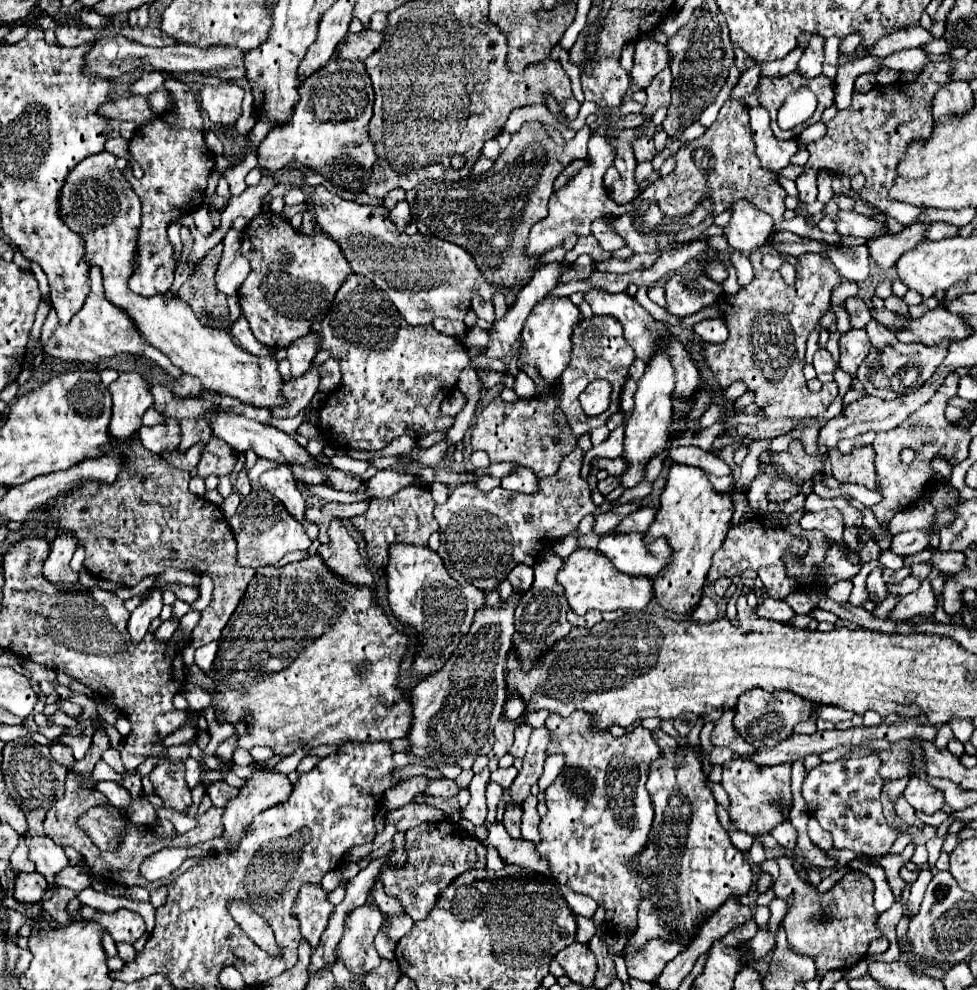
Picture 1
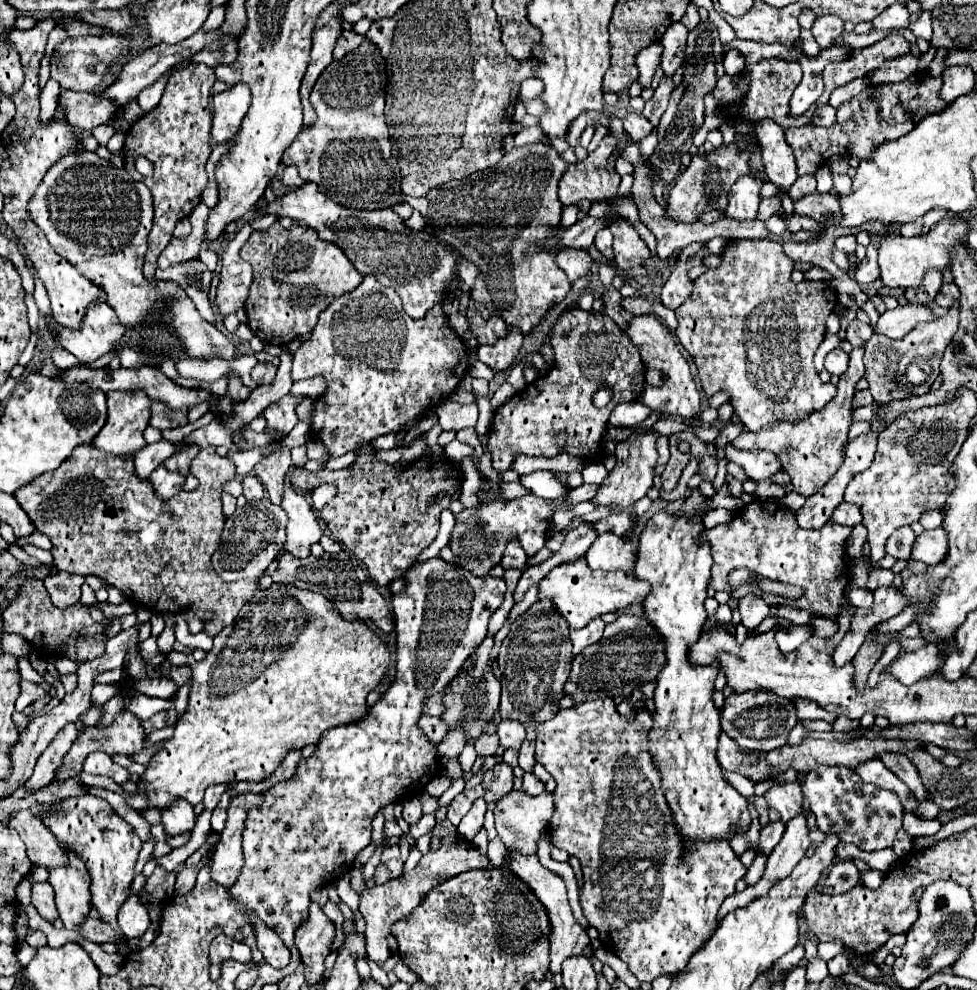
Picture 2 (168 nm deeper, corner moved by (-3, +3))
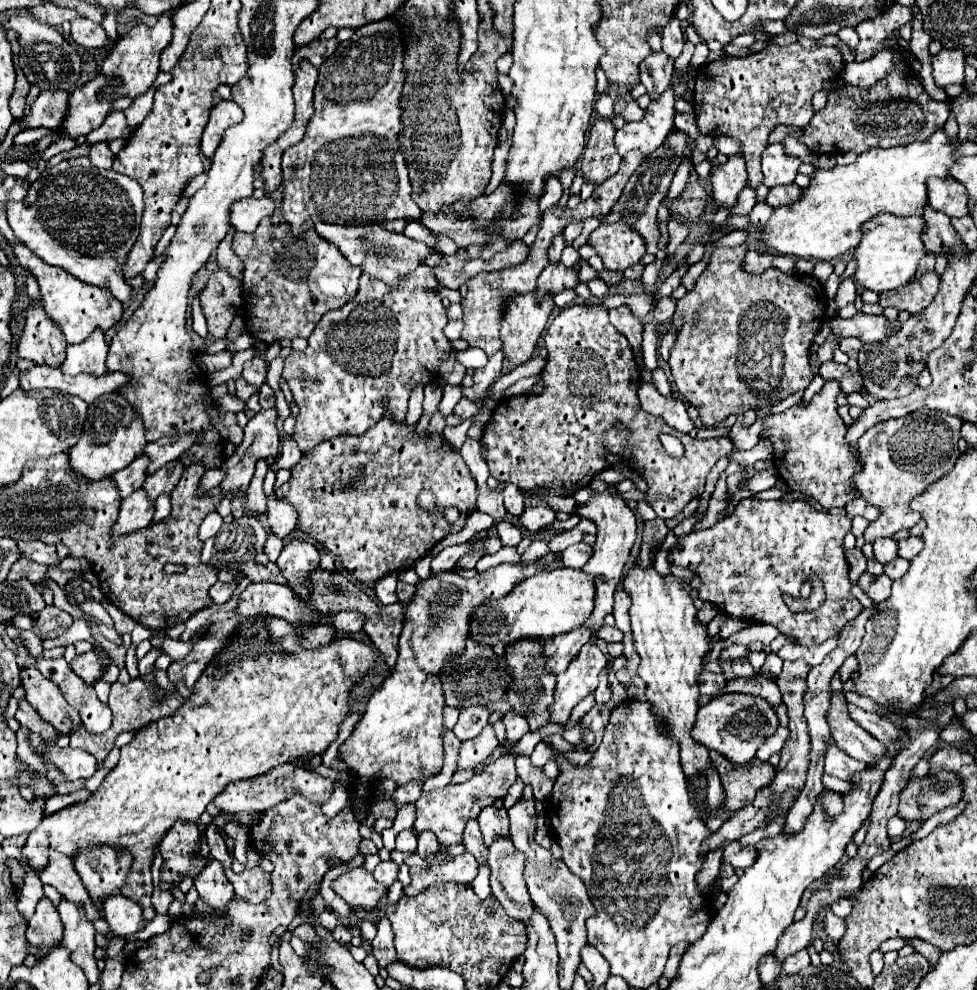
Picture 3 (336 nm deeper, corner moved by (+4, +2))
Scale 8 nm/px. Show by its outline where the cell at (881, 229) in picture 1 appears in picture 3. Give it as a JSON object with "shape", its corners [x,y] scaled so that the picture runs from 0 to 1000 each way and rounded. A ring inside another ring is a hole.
{"shape":[[[817,186],[794,188],[794,190],[790,190],[790,192],[786,194],[784,206],[788,206],[790,210],[794,210],[794,208],[802,208],[802,206],[811,206],[811,204],[817,204],[821,194],[823,194],[823,192],[821,192]]]}

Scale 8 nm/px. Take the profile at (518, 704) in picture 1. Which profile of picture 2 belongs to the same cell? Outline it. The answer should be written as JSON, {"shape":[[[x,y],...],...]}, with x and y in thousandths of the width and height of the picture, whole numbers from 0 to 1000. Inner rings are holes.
{"shape":[[[550,607],[523,631],[523,637],[513,652],[509,670],[515,680],[513,726],[529,726],[537,732],[539,746],[531,757],[531,775],[546,781],[548,736],[552,730],[564,726],[564,722],[572,718],[572,708],[578,702],[578,690],[584,680],[584,647],[580,627],[576,627],[576,623],[572,623],[572,619],[568,619],[560,607]]]}

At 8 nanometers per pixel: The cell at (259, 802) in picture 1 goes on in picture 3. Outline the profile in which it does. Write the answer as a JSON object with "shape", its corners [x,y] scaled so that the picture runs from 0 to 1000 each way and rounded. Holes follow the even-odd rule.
{"shape":[[[219,867],[199,887],[199,895],[205,903],[205,907],[221,919],[229,919],[231,913],[240,907],[240,897],[237,897],[237,891],[231,887],[229,875],[227,875],[227,871],[223,871]]]}

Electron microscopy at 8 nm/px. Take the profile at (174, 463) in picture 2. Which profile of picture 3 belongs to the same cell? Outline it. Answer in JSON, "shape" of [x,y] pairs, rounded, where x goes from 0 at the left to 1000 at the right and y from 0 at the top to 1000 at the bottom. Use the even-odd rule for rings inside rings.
{"shape":[[[180,467],[182,471],[178,471],[178,477],[158,477],[158,479],[154,479],[151,483],[149,483],[149,487],[147,487],[147,495],[151,497],[151,501],[156,503],[156,505],[160,505],[160,501],[162,499],[166,499],[166,497],[170,497],[170,499],[176,499],[176,495],[180,493],[180,489],[182,489],[182,485],[184,485],[184,481],[186,481],[186,471],[184,471],[184,467]]]}

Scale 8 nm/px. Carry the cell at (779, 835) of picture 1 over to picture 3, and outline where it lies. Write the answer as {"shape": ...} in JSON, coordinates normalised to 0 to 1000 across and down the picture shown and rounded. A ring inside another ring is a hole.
{"shape":[[[749,848],[741,855],[741,871],[747,871],[751,877],[766,877],[774,871],[774,855],[759,855],[757,848]]]}

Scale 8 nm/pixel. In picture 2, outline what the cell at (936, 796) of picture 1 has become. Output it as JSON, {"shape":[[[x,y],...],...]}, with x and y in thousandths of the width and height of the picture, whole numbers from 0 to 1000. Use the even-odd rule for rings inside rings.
{"shape":[[[904,761],[904,763],[900,763],[900,767],[904,769],[904,773],[908,773],[910,779],[914,779],[932,797],[932,801],[939,807],[943,807],[943,809],[949,807],[949,799],[945,797],[945,789],[941,789],[941,781],[937,781],[937,773],[932,773],[928,763]]]}

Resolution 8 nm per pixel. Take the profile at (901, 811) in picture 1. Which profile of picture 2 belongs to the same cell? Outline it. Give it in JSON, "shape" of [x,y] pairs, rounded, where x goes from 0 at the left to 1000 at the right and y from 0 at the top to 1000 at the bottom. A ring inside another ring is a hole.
{"shape":[[[892,767],[892,769],[885,769],[885,771],[877,773],[873,779],[875,779],[885,791],[898,793],[898,795],[903,797],[918,799],[918,801],[920,801],[920,807],[924,809],[924,817],[937,821],[937,813],[939,813],[939,811],[937,811],[937,807],[930,805],[930,803],[932,803],[930,797],[924,793],[924,789],[904,773],[904,769]]]}

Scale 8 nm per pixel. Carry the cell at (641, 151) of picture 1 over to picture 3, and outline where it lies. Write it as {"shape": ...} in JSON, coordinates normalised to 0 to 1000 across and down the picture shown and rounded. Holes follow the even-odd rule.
{"shape":[[[633,101],[631,103],[631,107],[628,107],[628,115],[631,115],[631,111],[637,111],[633,117],[637,117],[639,119],[639,123],[653,123],[653,121],[657,121],[657,117],[659,117],[659,111],[651,105],[651,101]],[[637,107],[641,107],[639,111],[637,111]]]}

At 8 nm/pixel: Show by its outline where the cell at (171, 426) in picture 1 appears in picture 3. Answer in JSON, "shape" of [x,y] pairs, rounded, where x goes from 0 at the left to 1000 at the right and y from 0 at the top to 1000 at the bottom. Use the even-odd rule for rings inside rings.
{"shape":[[[141,461],[139,465],[135,465],[127,475],[115,479],[117,487],[123,493],[123,501],[129,503],[131,499],[135,499],[135,495],[141,495],[147,485],[149,485],[149,475],[151,475],[151,463]]]}

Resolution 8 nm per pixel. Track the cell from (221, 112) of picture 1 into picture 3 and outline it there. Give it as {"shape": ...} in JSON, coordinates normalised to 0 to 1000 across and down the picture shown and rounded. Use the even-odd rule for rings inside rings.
{"shape":[[[225,101],[221,107],[217,107],[215,121],[213,121],[213,125],[209,129],[209,135],[207,135],[209,158],[217,158],[221,154],[229,131],[233,127],[246,123],[246,119],[248,119],[248,111],[237,101]]]}

